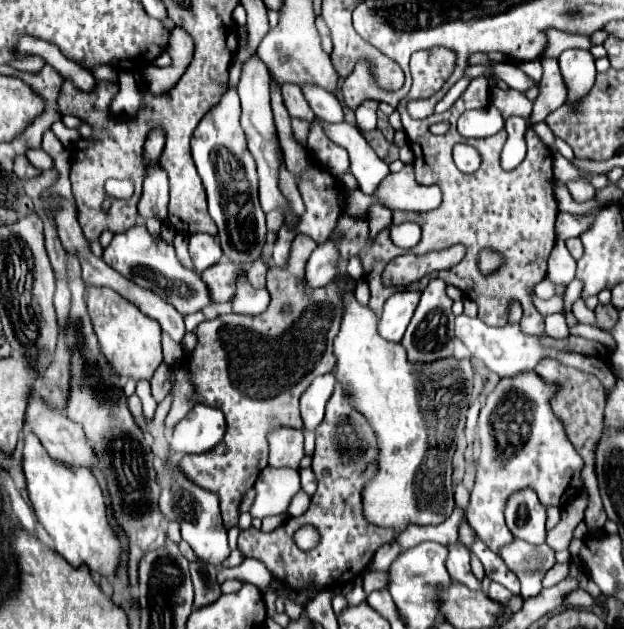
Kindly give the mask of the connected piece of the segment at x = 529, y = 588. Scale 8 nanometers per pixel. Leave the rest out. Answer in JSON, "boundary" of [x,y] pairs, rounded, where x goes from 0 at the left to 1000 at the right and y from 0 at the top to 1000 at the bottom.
{"boundary":[[[824,855],[817,868],[801,878],[811,900],[830,916],[837,928],[837,951],[859,948],[869,938],[872,913],[891,897],[888,874],[878,865],[846,865]]]}

